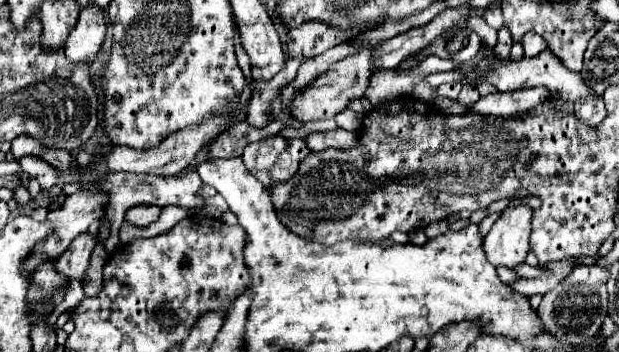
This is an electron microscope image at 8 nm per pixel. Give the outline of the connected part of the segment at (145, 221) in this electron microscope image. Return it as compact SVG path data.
M137 205L125 213L125 219L133 225L147 227L147 225L155 223L159 219L159 215L161 215L161 209L157 205Z

